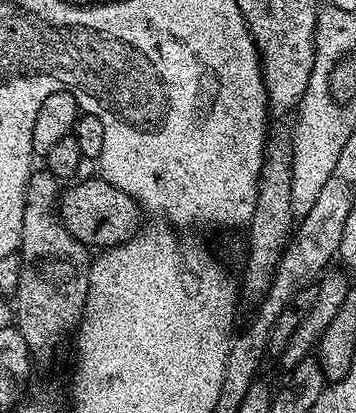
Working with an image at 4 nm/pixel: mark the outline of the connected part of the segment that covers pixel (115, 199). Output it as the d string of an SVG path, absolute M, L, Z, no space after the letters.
M96 175L89 181L79 181L69 184L61 192L58 202L60 220L68 228L70 235L74 235L74 239L93 250L103 251L112 249L115 245L123 245L125 241L141 232L140 204L130 195L126 195L126 191L118 191L118 187Z

